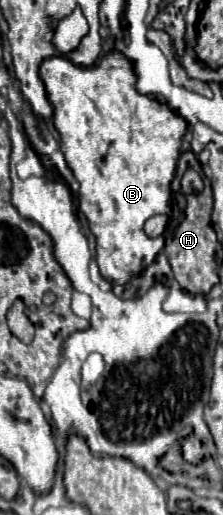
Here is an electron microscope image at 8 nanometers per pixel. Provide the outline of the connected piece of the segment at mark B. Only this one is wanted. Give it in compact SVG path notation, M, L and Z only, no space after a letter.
M118 52L100 58L92 68L82 68L72 64L68 58L54 56L42 62L40 78L54 108L52 122L60 132L62 152L80 182L78 208L88 218L90 230L96 236L96 260L100 274L110 284L124 286L124 282L130 282L144 266L154 264L156 256L164 248L164 238L148 238L144 234L144 222L156 214L172 214L172 180L188 124L168 106L136 92L136 74L132 64Z

